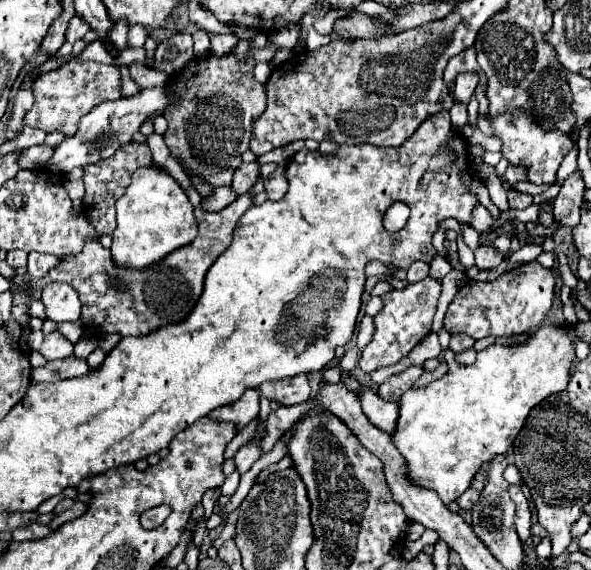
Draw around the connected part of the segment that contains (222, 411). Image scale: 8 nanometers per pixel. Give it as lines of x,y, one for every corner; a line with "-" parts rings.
245,390
237,402
221,406
209,414
211,420
235,422
239,428
245,428
257,416
259,416
259,394
257,394
257,390

